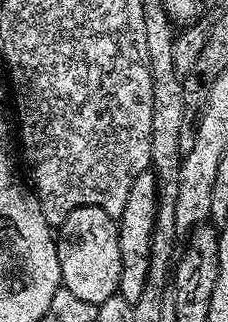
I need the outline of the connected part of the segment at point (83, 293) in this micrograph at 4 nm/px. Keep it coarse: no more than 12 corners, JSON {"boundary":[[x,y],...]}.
{"boundary":[[79,206],[55,236],[61,283],[83,302],[118,295],[117,220]]}

